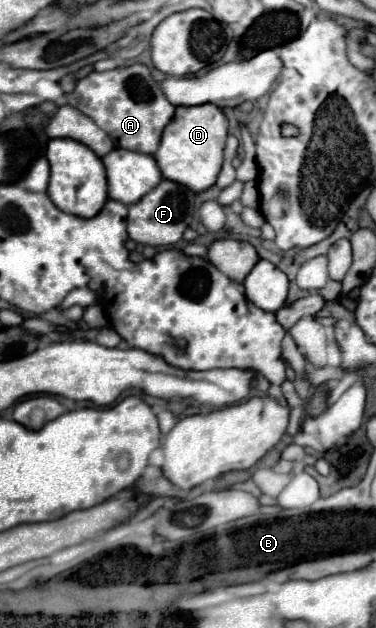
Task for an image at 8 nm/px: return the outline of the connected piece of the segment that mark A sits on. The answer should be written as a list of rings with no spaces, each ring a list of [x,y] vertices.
[[[143,64],[121,66],[107,72],[91,72],[77,82],[69,104],[95,120],[95,124],[99,124],[99,128],[103,128],[103,132],[107,132],[119,148],[149,156],[157,152],[163,128],[175,116],[175,106],[165,98],[159,82],[151,78],[149,68]]]

